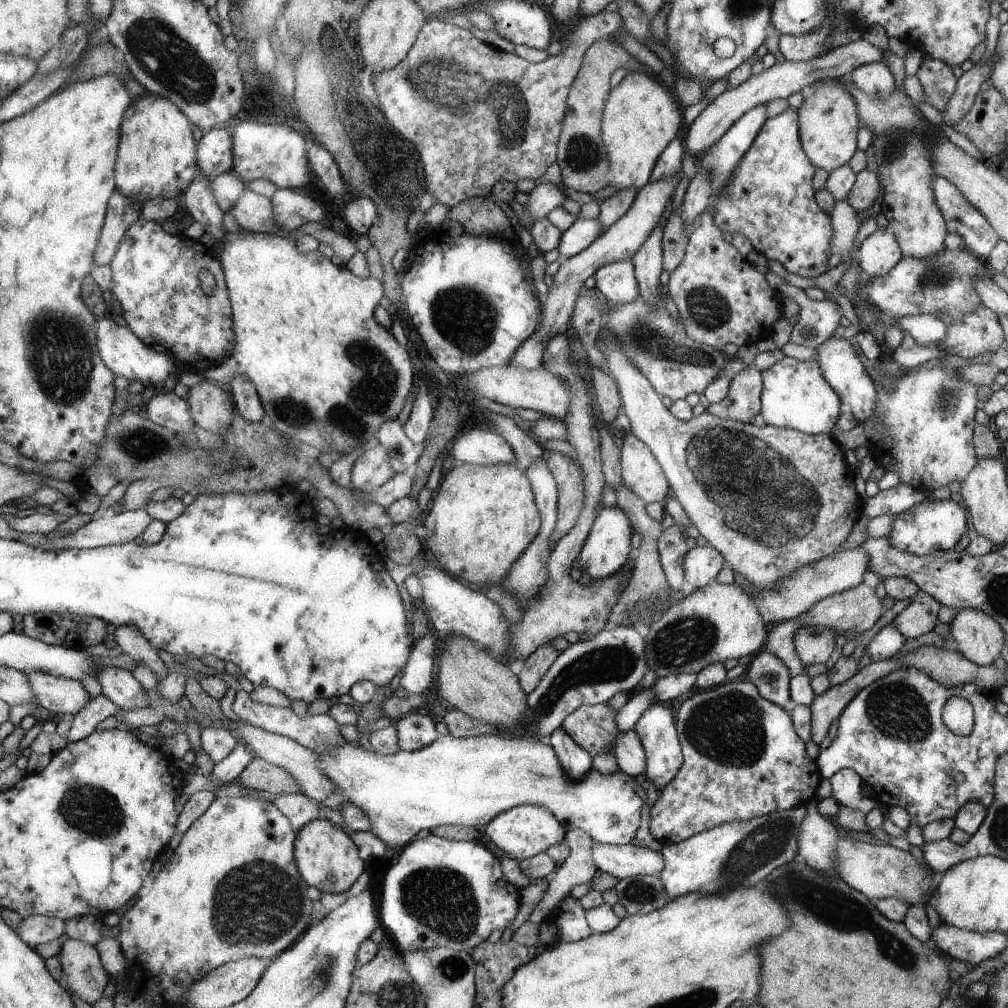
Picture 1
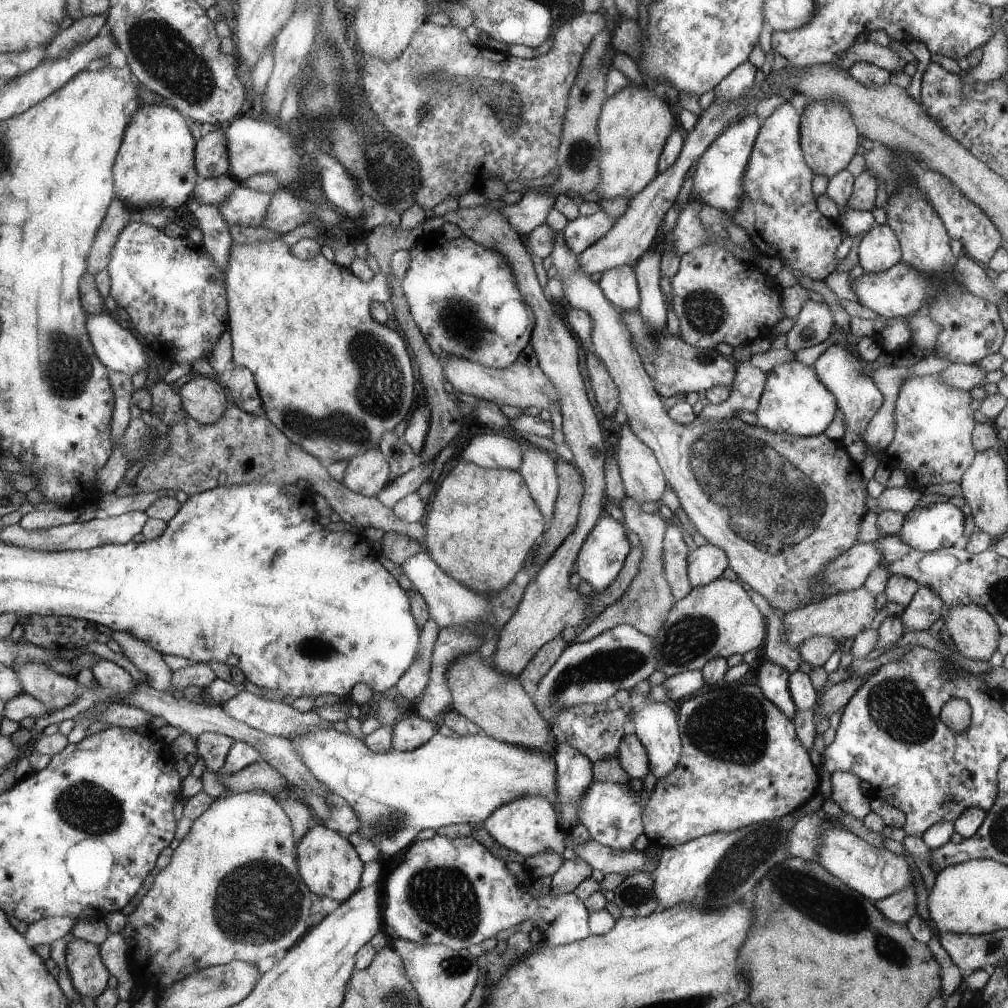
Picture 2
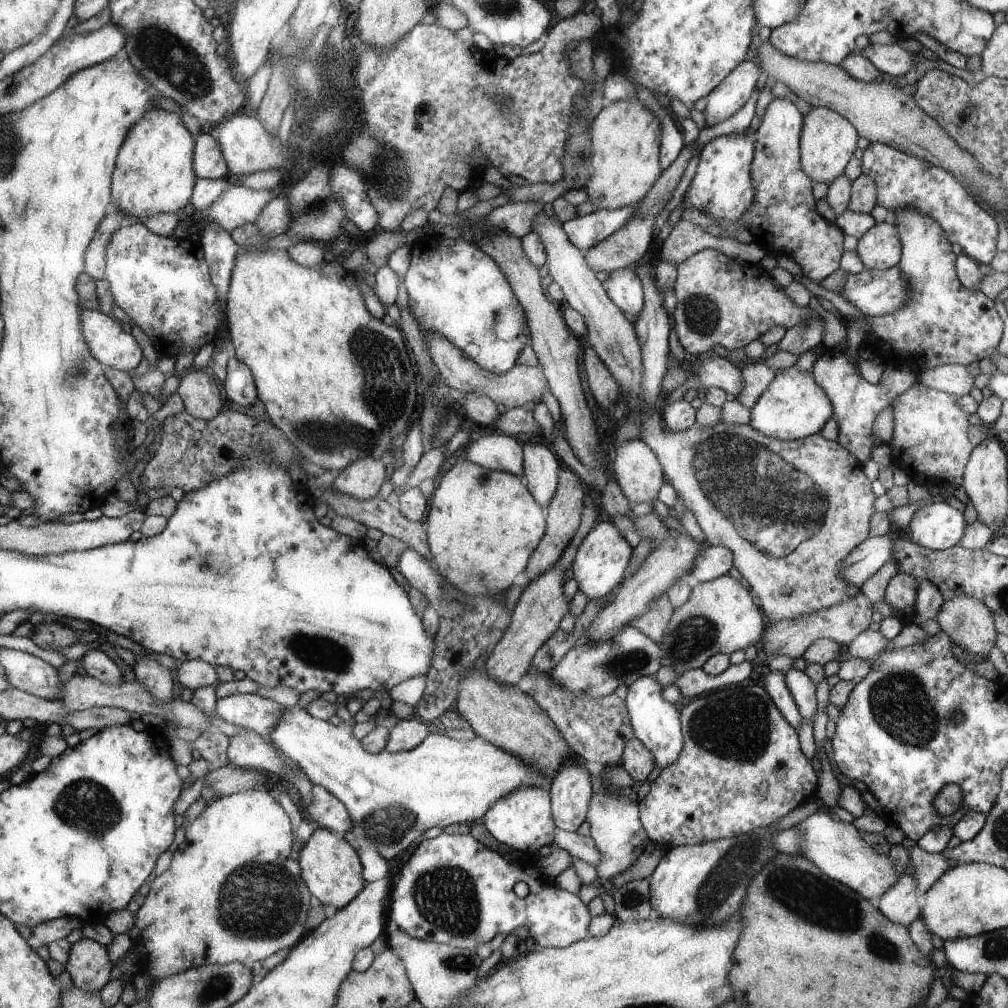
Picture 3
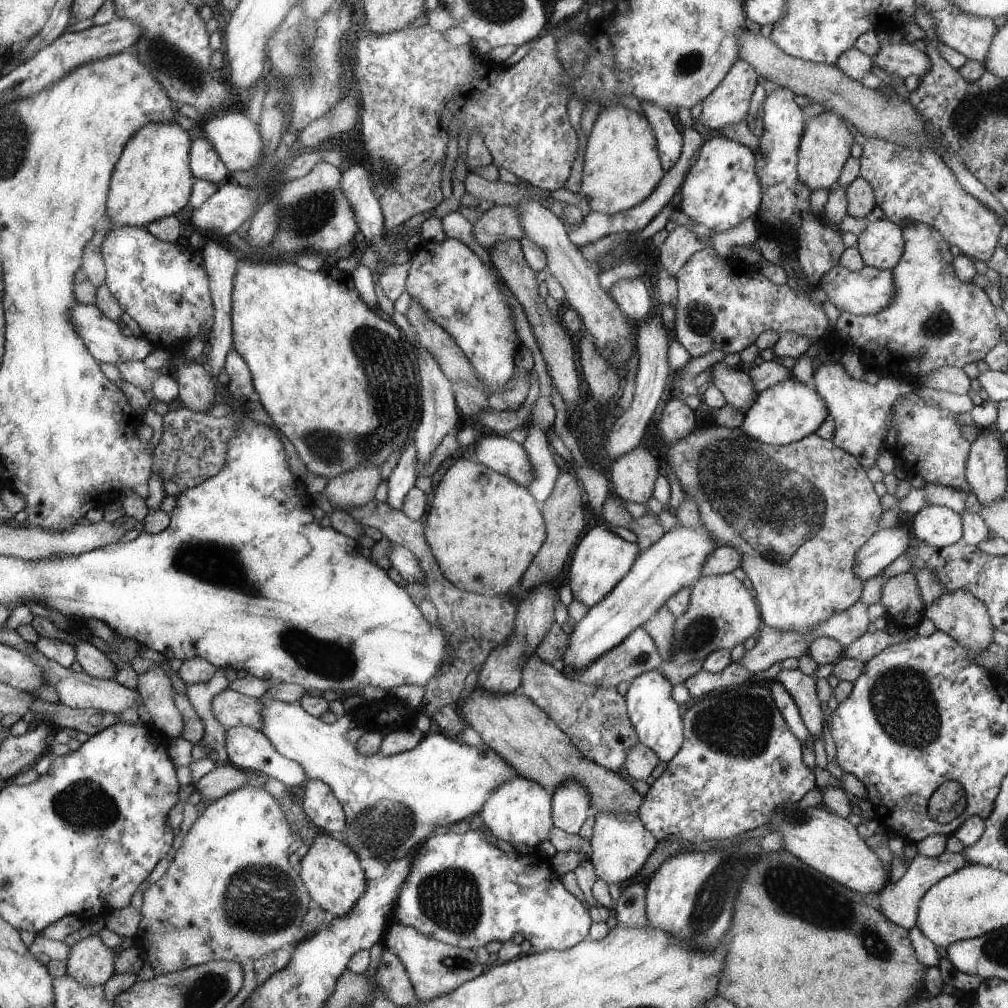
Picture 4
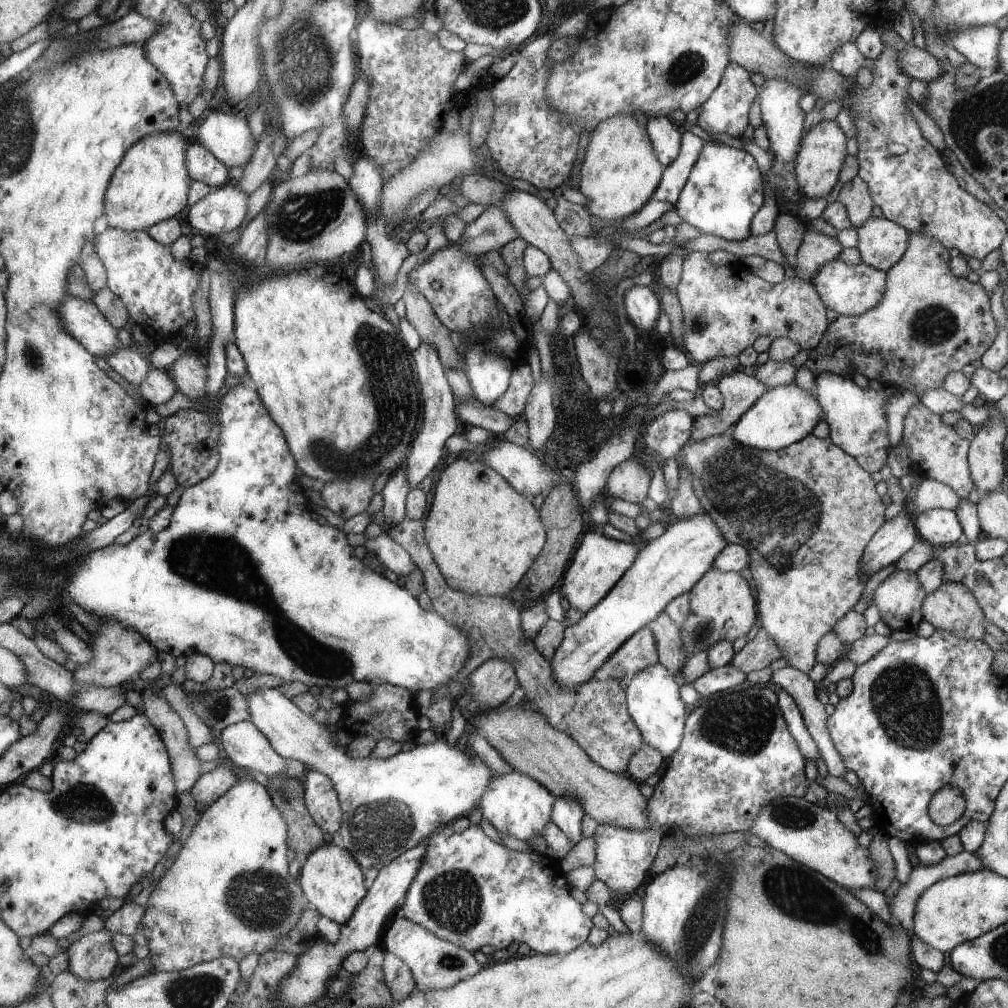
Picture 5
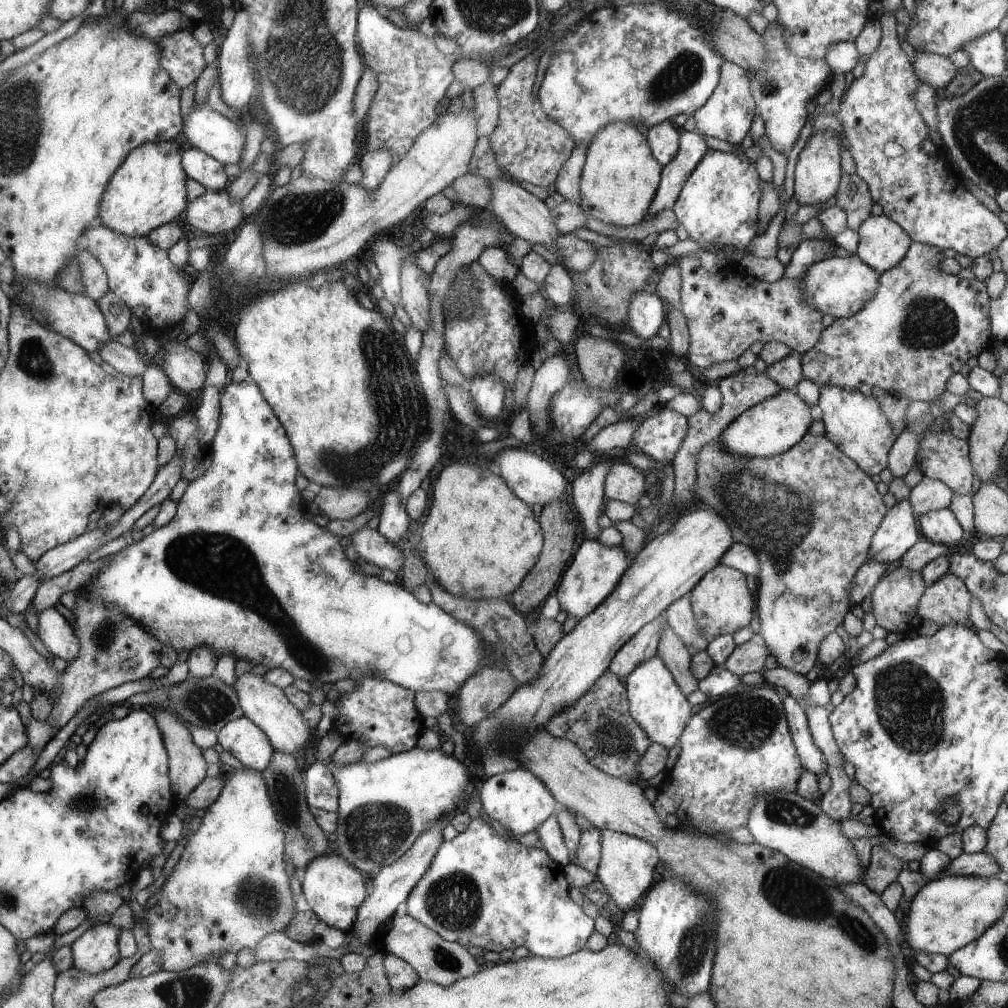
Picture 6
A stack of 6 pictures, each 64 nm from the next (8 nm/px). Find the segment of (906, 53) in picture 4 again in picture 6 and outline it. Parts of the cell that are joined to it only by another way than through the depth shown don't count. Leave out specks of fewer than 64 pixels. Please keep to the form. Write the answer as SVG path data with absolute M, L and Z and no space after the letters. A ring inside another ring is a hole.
M918 51L912 64L918 78L935 90L942 90L956 76L956 66L945 55Z

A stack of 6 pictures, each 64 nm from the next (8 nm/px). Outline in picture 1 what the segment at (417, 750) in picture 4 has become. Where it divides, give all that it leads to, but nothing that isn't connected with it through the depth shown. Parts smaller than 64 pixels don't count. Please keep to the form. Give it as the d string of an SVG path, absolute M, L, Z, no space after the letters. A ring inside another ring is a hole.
M439 735L430 746L426 746L418 751L399 751L396 754L382 755L379 753L368 752L364 750L360 744L354 742L334 742L334 750L322 750L322 754L314 752L318 756L318 768L328 776L328 780L332 780L336 784L336 788L340 788L340 792L346 794L346 798L351 804L354 804L368 816L370 824L372 824L371 832L382 840L389 850L398 850L405 848L410 842L416 840L416 835L422 830L431 830L443 825L459 825L482 829L489 825L498 814L505 813L510 808L521 806L524 804L538 804L538 806L546 806L552 811L557 819L560 820L562 827L566 830L579 829L584 830L592 840L596 843L606 845L628 845L636 837L636 833L641 826L642 808L646 802L646 784L638 784L635 778L624 774L624 772L616 772L616 774L602 774L601 771L590 770L582 780L570 780L566 774L565 768L558 759L557 752L545 740L539 738L501 738L498 736L478 736L475 738L453 738L451 735Z

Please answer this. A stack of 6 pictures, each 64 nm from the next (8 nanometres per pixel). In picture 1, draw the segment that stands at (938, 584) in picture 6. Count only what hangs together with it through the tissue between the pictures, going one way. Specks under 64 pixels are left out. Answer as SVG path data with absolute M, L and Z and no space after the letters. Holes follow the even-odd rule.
M974 608L959 609L950 622L955 647L977 666L993 666L1004 648L1005 633L988 614Z

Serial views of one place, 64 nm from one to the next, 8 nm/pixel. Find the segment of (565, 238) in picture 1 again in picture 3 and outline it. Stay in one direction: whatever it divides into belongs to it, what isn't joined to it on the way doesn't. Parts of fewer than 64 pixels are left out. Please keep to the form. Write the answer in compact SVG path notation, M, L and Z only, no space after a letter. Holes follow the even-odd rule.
M634 206L621 209L598 209L589 215L578 215L571 221L563 223L561 229L576 248L586 251L602 242L618 228L622 228L635 212Z

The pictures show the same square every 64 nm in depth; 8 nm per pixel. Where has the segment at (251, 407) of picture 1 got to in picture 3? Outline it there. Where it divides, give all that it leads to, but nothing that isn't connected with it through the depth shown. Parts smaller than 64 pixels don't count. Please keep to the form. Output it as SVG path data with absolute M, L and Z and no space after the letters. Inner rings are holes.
M234 355L229 358L227 376L223 382L230 402L238 406L253 406L258 402L259 398L251 370Z

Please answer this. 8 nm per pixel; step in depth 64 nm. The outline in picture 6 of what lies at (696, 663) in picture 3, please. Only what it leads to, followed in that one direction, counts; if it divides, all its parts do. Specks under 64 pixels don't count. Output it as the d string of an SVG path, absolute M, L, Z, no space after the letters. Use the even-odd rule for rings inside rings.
M720 563L709 570L688 595L696 628L708 642L723 634L734 634L740 628L748 626L754 616L754 598L746 586L746 576L742 571Z

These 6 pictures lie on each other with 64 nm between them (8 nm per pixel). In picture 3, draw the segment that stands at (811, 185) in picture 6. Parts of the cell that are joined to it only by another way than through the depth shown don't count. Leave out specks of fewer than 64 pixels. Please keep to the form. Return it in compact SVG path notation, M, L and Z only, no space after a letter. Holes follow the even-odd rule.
M812 107L805 116L801 134L801 165L810 178L816 182L830 184L842 176L848 160L854 156L858 142L856 127L838 111L828 107Z

